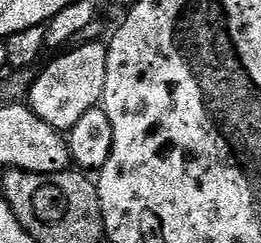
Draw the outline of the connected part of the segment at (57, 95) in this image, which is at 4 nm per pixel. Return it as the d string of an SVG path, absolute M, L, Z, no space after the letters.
M101 42L75 47L68 49L73 51L60 53L65 55L58 56L44 72L40 71L26 96L27 106L32 108L32 112L61 133L71 131L72 126L82 118L82 113L97 106L104 98L107 46Z

